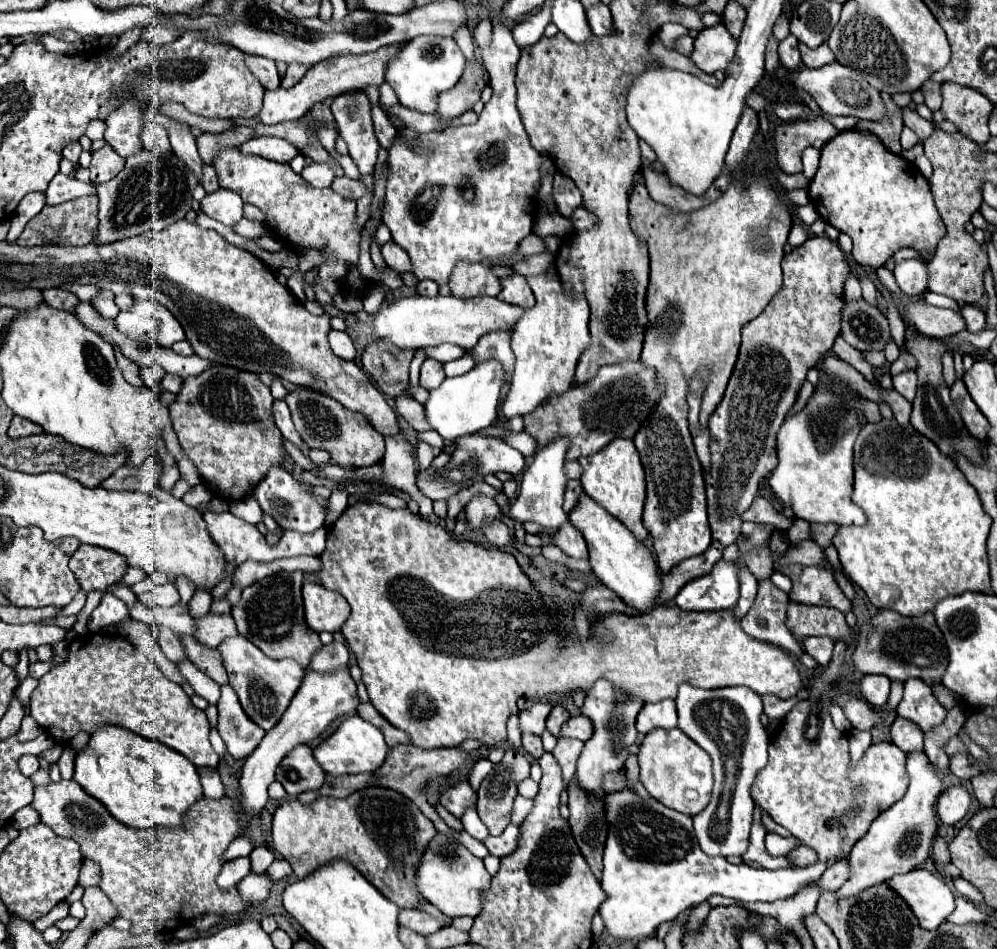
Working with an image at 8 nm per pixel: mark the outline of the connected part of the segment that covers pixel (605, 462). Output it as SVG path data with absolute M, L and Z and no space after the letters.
M613 438L613 442L609 442L607 448L595 454L589 454L585 458L579 458L577 462L583 468L581 484L583 484L585 494L591 496L597 504L601 504L617 520L621 520L633 532L633 536L639 542L643 542L649 536L649 532L645 530L641 522L643 504L645 504L645 470L641 466L641 458L635 450L633 440Z

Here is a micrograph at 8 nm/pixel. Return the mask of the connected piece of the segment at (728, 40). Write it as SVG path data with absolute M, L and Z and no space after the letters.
M723 24L703 28L695 38L695 50L691 52L691 60L695 66L705 72L713 74L715 70L725 70L731 62L737 48L737 40L731 38Z

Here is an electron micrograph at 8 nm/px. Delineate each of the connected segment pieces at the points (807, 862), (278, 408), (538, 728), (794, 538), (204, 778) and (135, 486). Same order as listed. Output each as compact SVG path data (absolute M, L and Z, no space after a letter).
M799 846L799 848L791 850L791 852L787 854L787 858L789 858L791 862L799 864L799 866L811 866L811 864L817 862L817 858L815 858L815 850L809 850L807 846Z
M275 400L275 402L273 402L273 418L275 418L275 426L281 430L283 438L287 438L289 442L293 442L295 446L301 448L303 440L301 440L301 436L297 434L295 426L293 426L293 422L291 422L289 408L287 408L287 404L285 404L283 400Z
M535 702L529 710L519 712L519 730L523 734L537 734L541 736L545 730L547 714L551 712L551 706L545 702Z
M796 518L788 531L788 537L792 544L797 544L810 538L810 523L803 519Z
M201 768L199 774L201 774L201 784L203 784L203 794L211 800L219 800L223 796L223 784L221 784L219 774L207 768Z
M157 458L145 460L143 468L121 466L113 476L109 476L101 486L105 490L141 490L151 494L163 474L163 464Z

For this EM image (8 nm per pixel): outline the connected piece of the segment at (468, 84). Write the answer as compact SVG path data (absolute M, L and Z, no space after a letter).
M475 56L473 62L467 62L461 82L457 82L457 86L453 86L451 90L445 90L443 94L439 94L437 114L443 120L461 116L463 112L471 110L473 104L481 98L483 88L485 88L483 66L479 62L479 56Z

